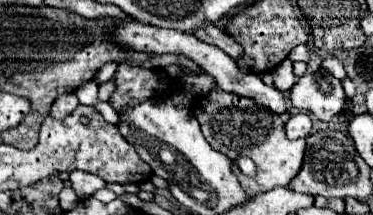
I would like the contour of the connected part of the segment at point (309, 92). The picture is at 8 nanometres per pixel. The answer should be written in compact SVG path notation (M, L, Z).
M319 69L315 73L305 73L291 89L291 103L299 109L309 111L319 121L331 121L345 107L347 95L339 79L329 75L329 71Z

